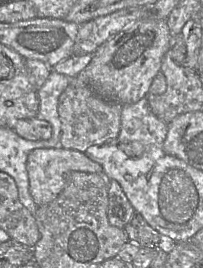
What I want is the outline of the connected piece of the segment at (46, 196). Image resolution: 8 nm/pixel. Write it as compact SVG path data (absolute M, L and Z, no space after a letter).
M37 148L32 150L27 159L27 172L29 178L29 191L36 203L42 206L54 200L63 190L67 175L74 171L87 173L101 173L102 166L91 160L84 152L59 148Z

